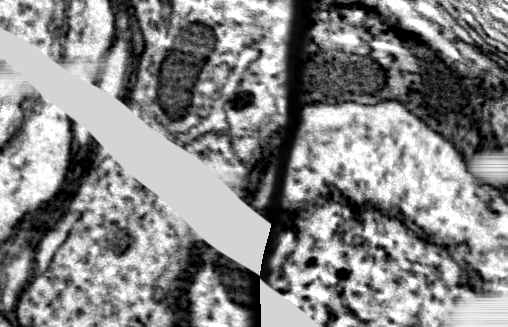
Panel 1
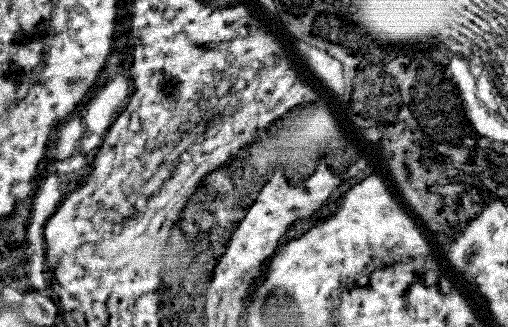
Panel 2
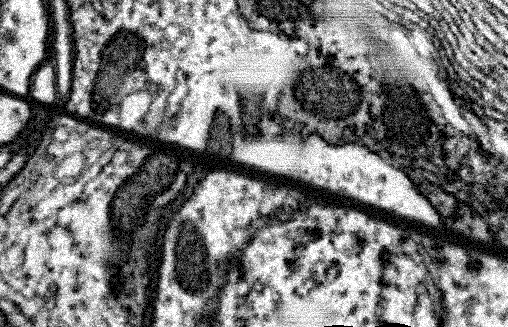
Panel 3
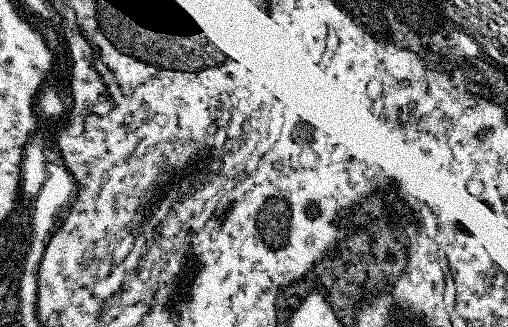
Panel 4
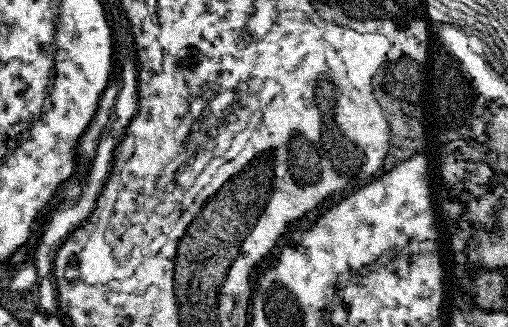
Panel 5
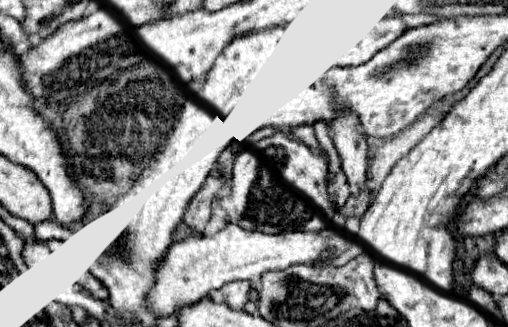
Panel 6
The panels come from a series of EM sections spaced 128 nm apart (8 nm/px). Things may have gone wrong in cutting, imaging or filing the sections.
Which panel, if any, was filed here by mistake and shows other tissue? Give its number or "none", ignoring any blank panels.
6

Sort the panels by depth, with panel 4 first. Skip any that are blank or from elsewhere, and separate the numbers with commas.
4, 2, 5, 3, 1

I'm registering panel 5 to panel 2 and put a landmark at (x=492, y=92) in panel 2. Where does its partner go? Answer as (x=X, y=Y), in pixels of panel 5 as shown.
(x=497, y=65)

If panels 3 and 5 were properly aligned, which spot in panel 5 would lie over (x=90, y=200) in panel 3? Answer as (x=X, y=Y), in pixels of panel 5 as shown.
(x=161, y=248)

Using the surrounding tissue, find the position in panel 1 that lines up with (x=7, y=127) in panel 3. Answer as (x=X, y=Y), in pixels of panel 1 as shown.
(x=42, y=172)

